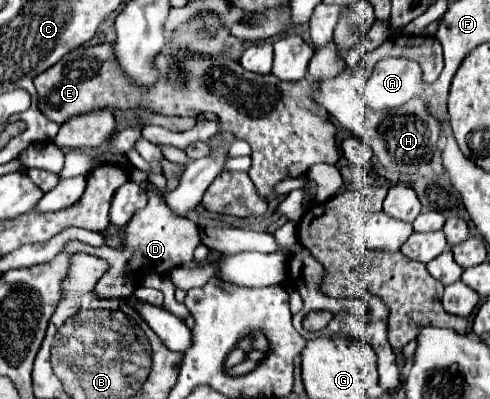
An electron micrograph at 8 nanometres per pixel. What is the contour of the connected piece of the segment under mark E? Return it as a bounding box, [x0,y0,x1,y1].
[36,42,340,198]

